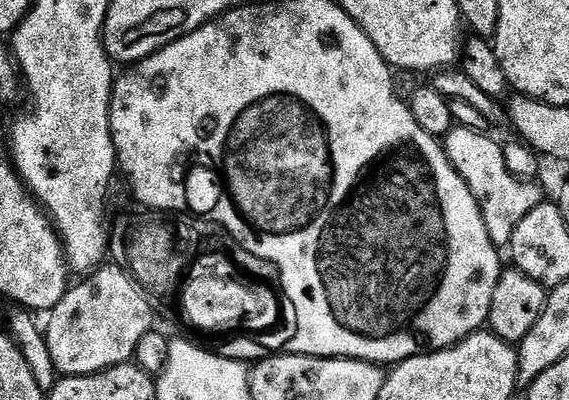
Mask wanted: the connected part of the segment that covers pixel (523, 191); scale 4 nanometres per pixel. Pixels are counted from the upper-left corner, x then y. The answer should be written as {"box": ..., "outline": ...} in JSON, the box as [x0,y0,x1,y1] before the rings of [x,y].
{"box":[445,127,541,246],"outline":[[[452,127],[445,137],[445,151],[453,167],[459,171],[459,177],[466,182],[475,196],[485,226],[489,230],[489,238],[497,246],[507,246],[510,245],[521,218],[525,218],[529,210],[541,203],[541,196],[538,183],[520,179],[506,168],[500,142],[498,144],[487,136],[489,135],[471,128]]]}

